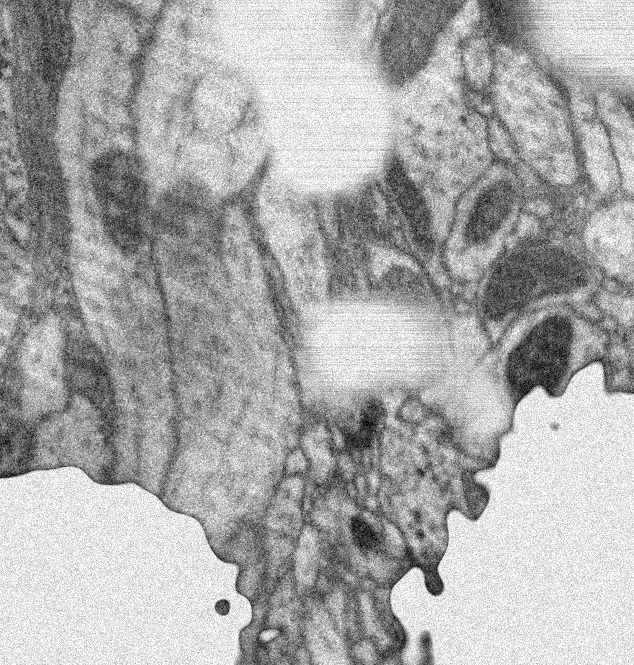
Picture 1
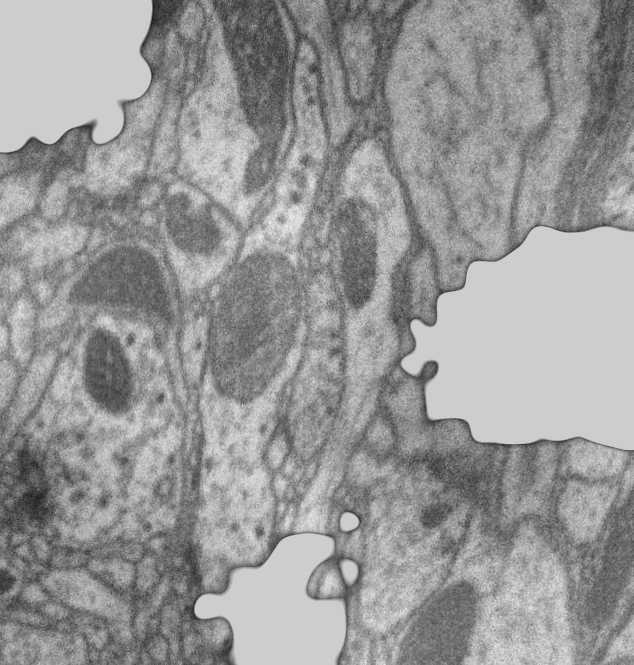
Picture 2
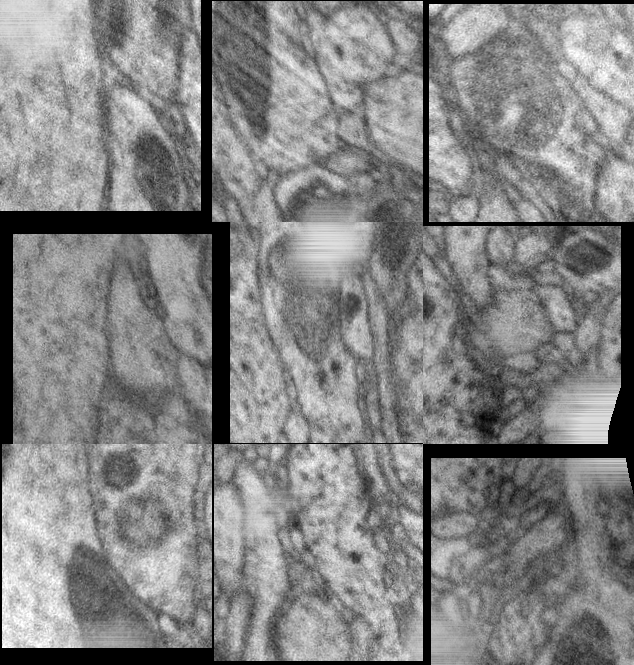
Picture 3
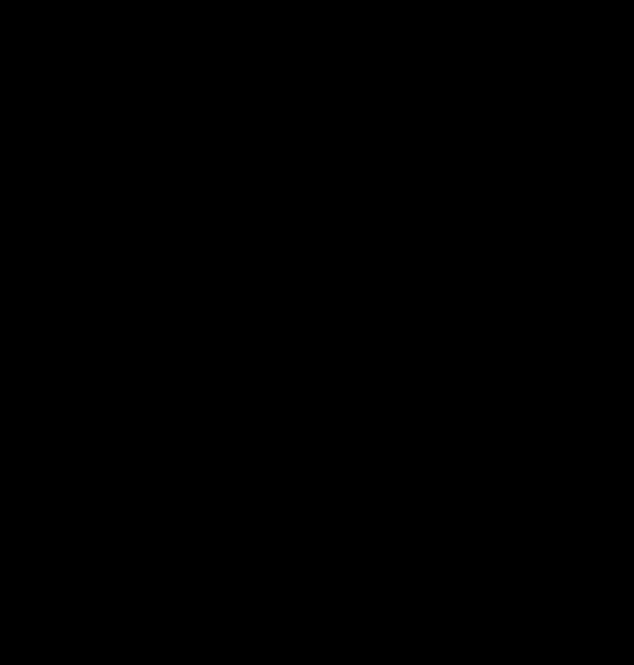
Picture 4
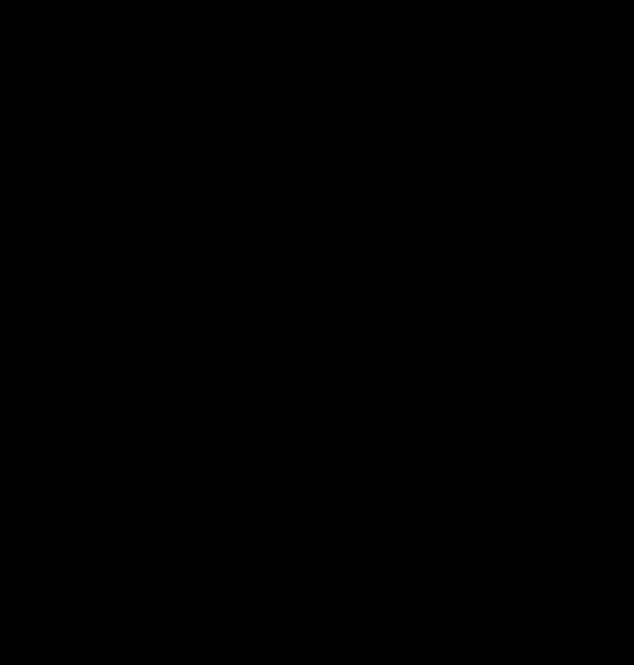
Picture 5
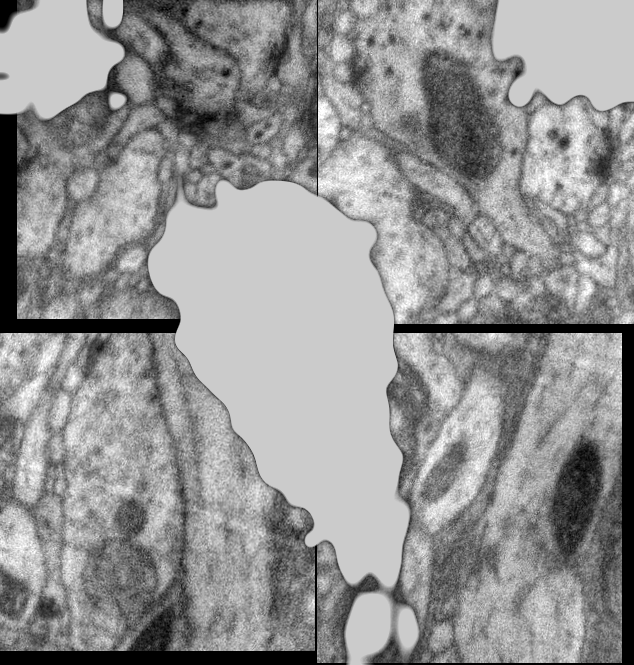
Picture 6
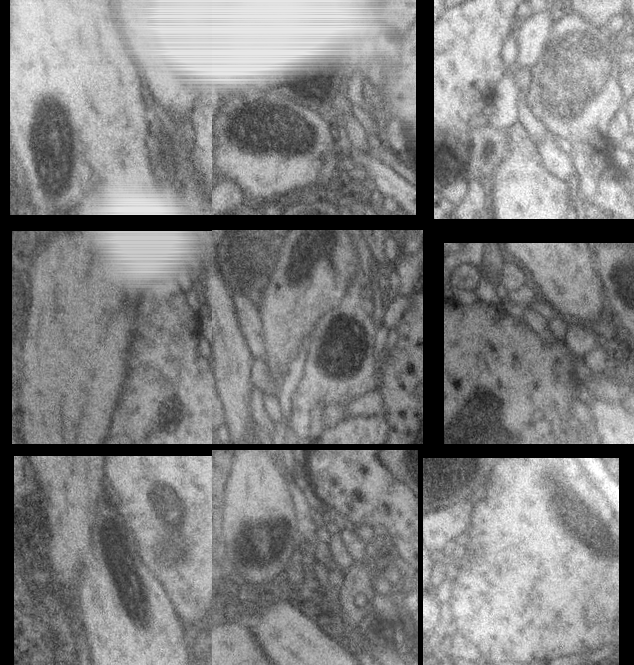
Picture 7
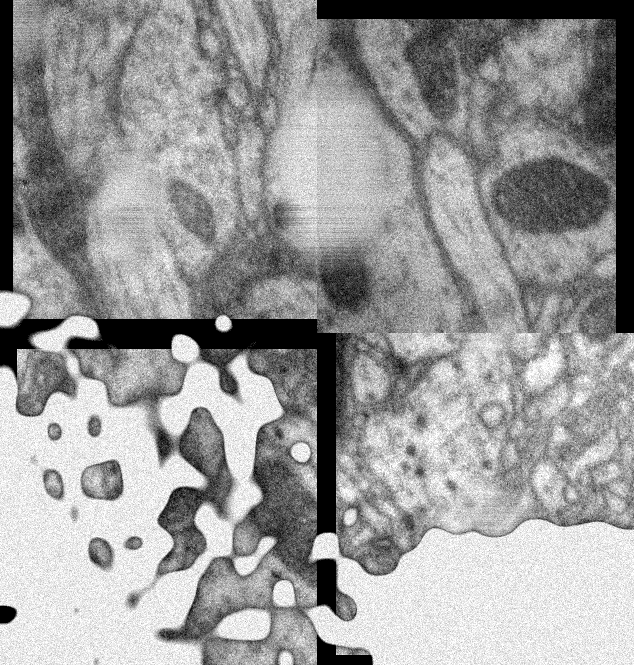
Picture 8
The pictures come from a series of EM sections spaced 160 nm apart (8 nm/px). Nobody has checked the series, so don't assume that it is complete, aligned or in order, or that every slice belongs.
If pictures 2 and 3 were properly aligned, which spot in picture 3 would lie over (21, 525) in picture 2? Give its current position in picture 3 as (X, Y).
(531, 466)

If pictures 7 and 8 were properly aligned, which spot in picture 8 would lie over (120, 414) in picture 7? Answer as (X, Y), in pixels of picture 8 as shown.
(129, 109)

